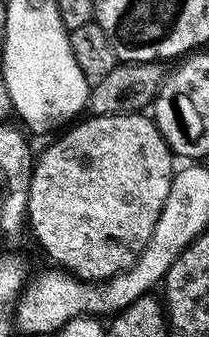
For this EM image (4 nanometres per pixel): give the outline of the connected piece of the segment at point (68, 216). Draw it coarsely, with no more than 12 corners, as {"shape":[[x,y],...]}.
{"shape":[[152,116],[78,120],[27,225],[81,281],[131,268],[175,158]]}

